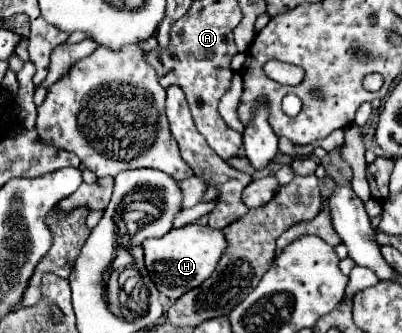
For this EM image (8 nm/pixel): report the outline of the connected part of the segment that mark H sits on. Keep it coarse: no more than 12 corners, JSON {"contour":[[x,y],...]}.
{"contour":[[196,222],[144,240],[160,294],[178,300],[212,276],[222,230]]}

